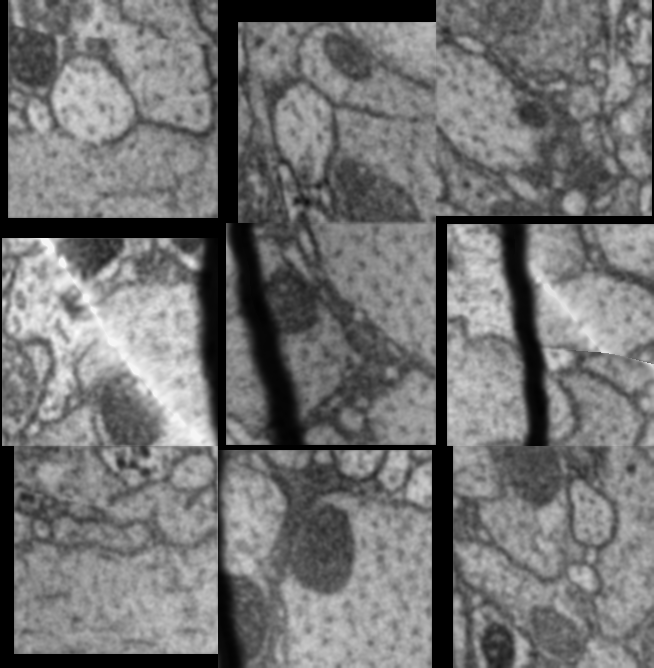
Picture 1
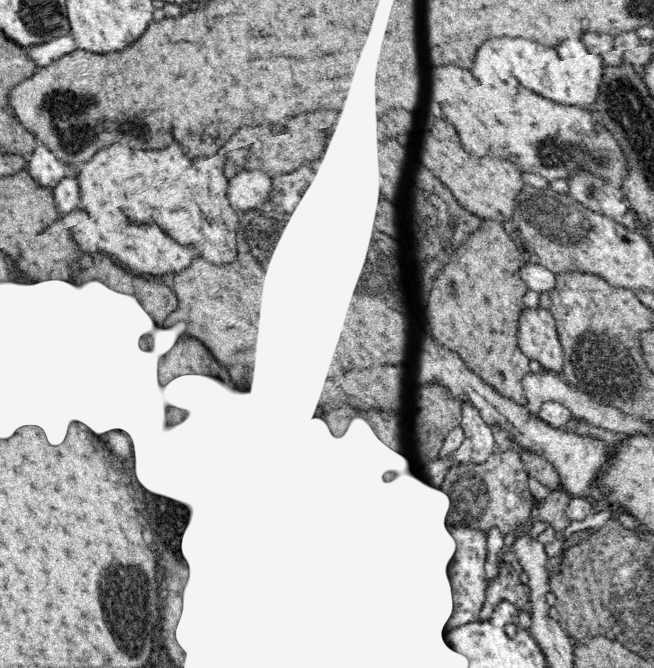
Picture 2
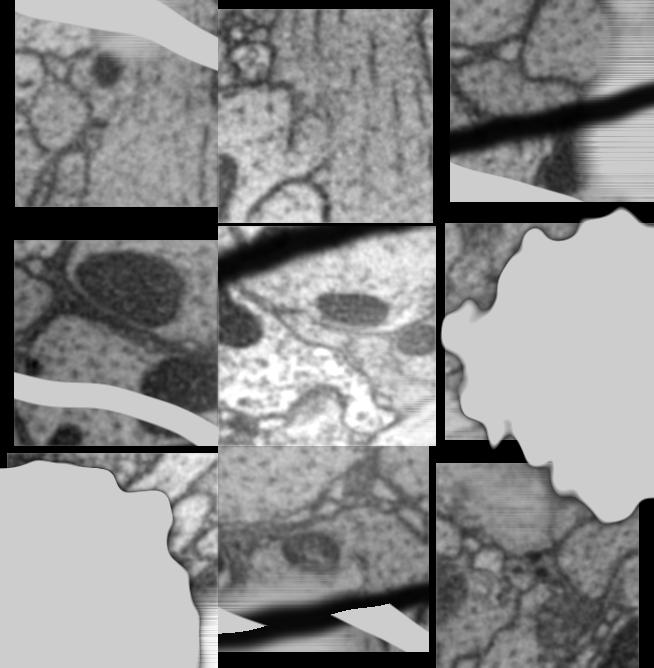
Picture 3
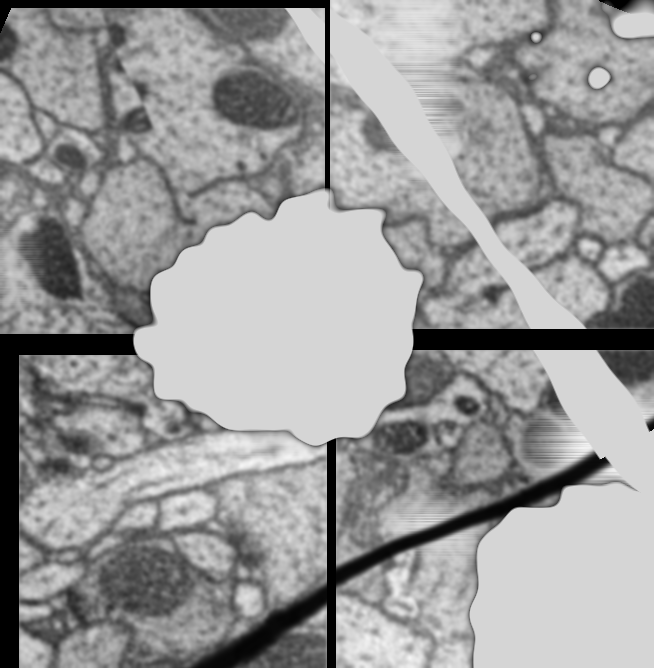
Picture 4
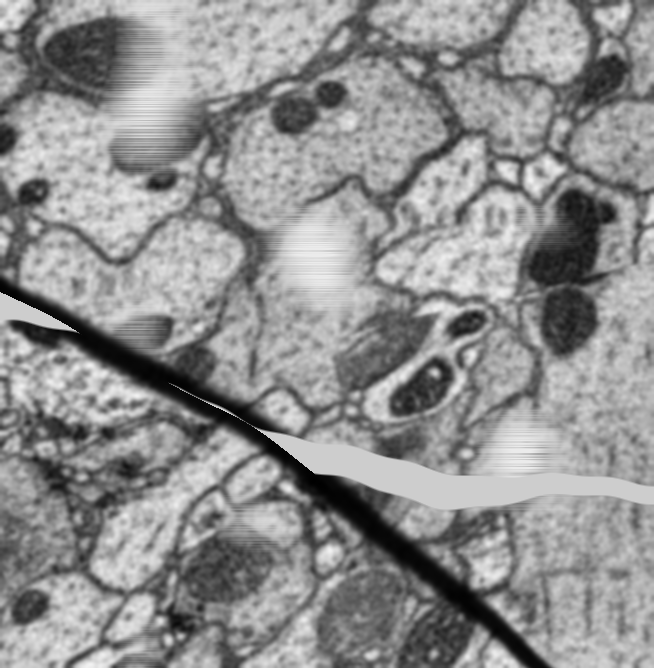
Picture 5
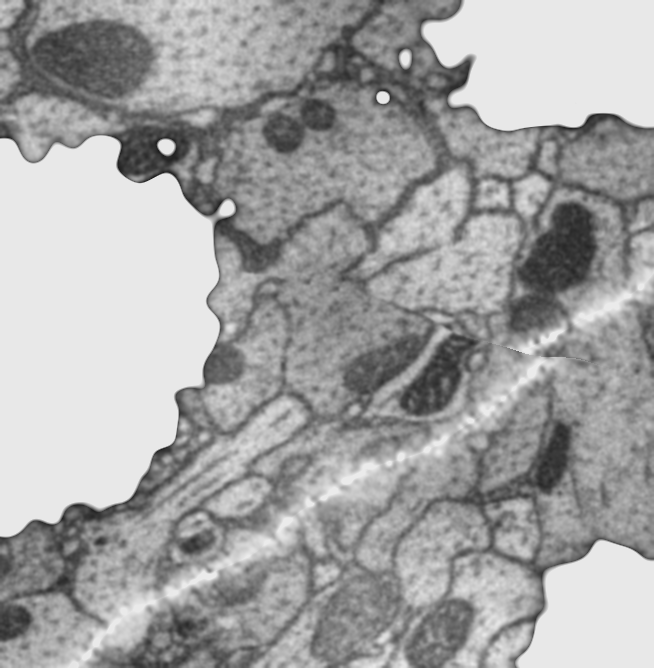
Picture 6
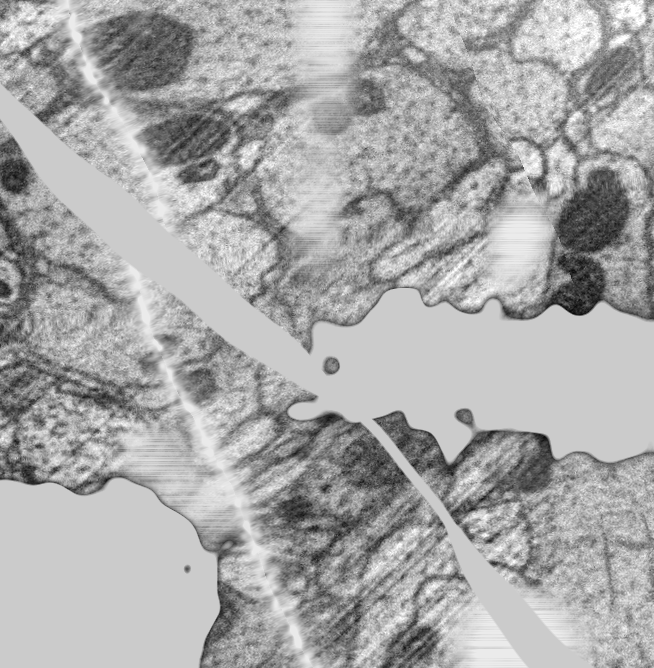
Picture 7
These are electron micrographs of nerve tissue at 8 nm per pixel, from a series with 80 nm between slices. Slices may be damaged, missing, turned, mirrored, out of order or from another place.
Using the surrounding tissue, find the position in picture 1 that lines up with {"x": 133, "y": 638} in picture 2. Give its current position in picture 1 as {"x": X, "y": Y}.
{"x": 321, "y": 516}

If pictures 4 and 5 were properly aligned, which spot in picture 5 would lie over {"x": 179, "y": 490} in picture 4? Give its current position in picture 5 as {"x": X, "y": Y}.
{"x": 234, "y": 470}

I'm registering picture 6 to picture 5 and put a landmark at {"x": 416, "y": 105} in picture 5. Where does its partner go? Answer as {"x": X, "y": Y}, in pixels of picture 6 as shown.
{"x": 405, "y": 126}

